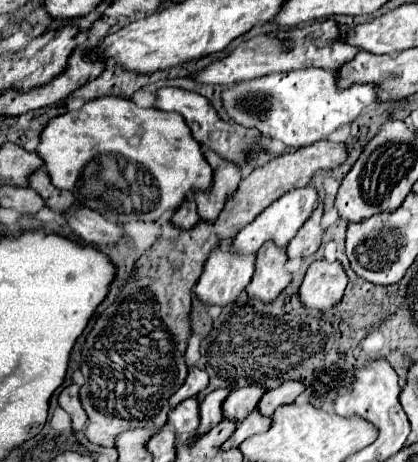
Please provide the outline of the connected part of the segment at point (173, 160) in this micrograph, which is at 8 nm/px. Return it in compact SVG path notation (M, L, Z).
M114 95L88 101L78 111L66 111L54 117L42 131L38 153L58 189L70 191L84 207L112 217L118 223L158 221L166 211L178 211L190 193L212 189L212 167L184 117L160 109L142 109L134 101Z

